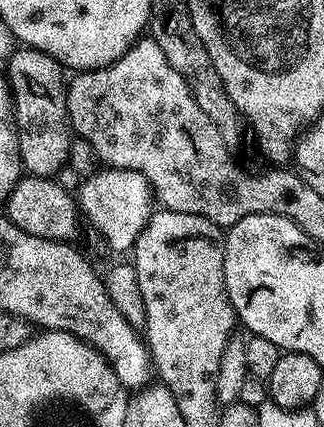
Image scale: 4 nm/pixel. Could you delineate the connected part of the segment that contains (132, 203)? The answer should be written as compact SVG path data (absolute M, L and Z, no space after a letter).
M102 169L102 172L100 171L83 182L87 183L82 187L82 199L80 195L81 212L85 218L87 215L94 222L95 227L106 238L112 250L129 252L137 241L139 233L146 228L146 222L152 214L150 182L135 171L117 169Z

